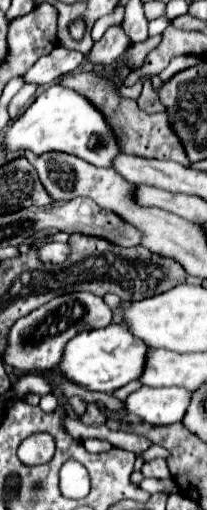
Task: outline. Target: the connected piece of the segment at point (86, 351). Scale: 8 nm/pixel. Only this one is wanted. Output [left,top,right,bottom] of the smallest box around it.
[59,324,147,392]

